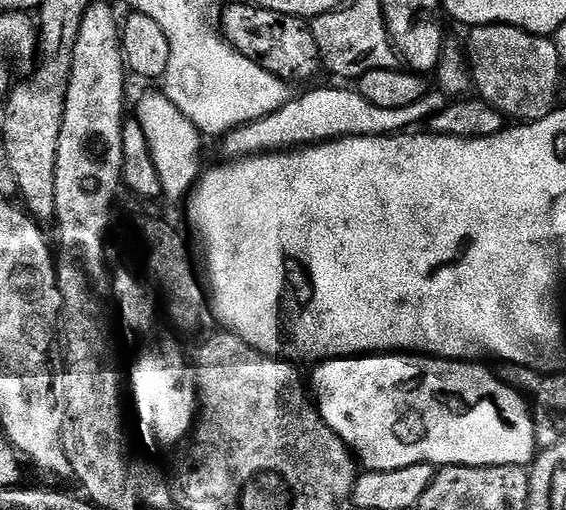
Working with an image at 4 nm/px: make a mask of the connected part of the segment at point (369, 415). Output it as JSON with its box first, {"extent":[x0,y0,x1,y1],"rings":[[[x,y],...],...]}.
{"extent":[312,353,538,471],"rings":[[[404,353],[338,357],[313,366],[312,393],[322,422],[350,448],[367,470],[396,471],[400,467],[412,467],[412,463],[428,463],[435,467],[529,466],[538,449],[531,402],[527,398],[525,401],[486,367],[482,363],[445,361],[442,357]]]}

